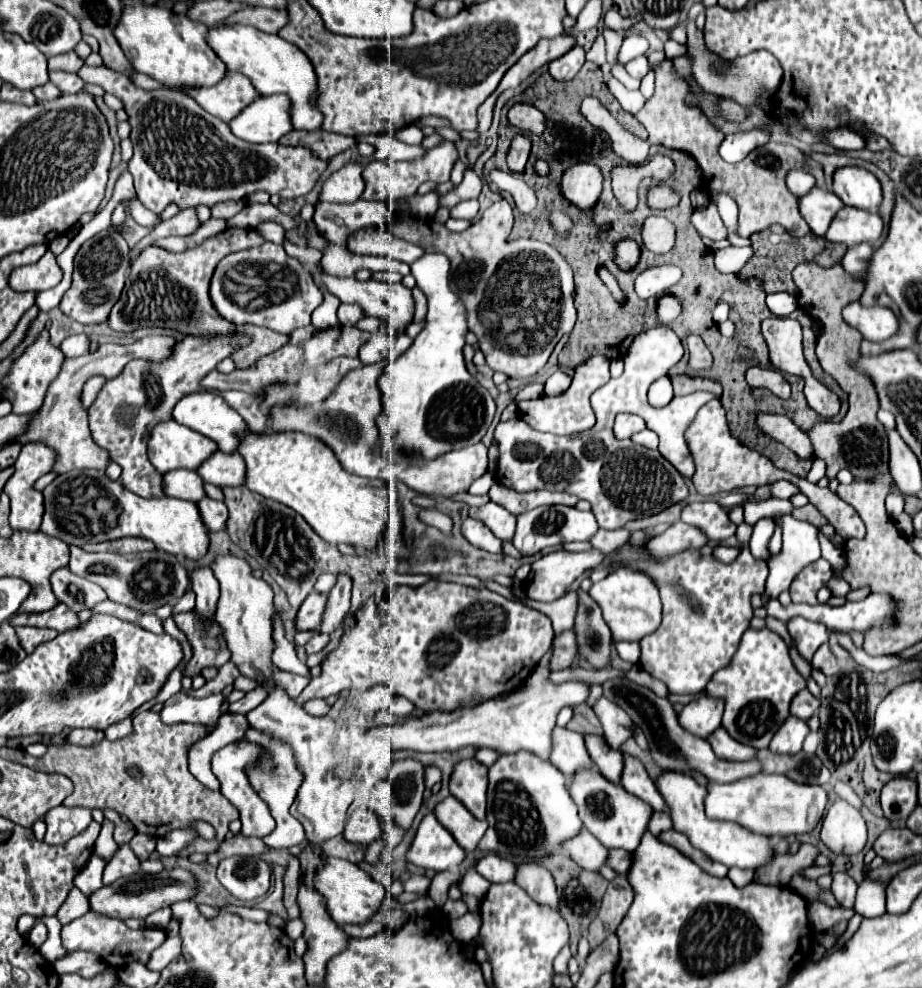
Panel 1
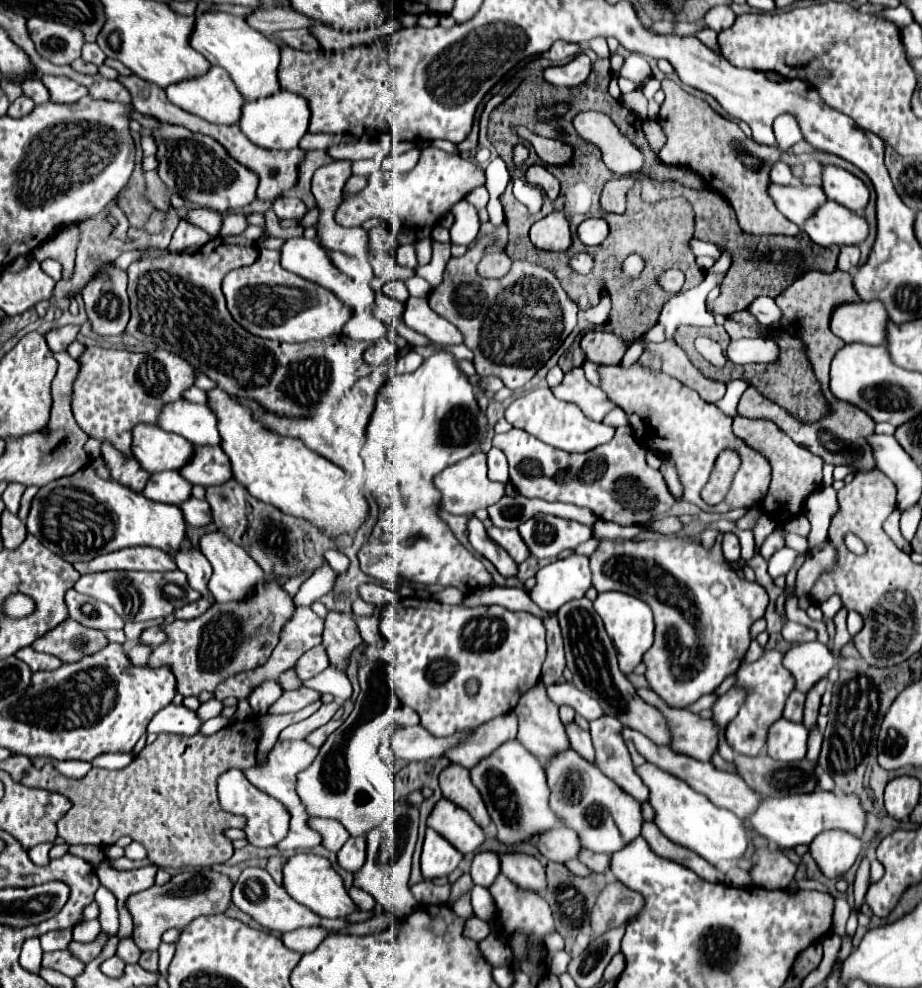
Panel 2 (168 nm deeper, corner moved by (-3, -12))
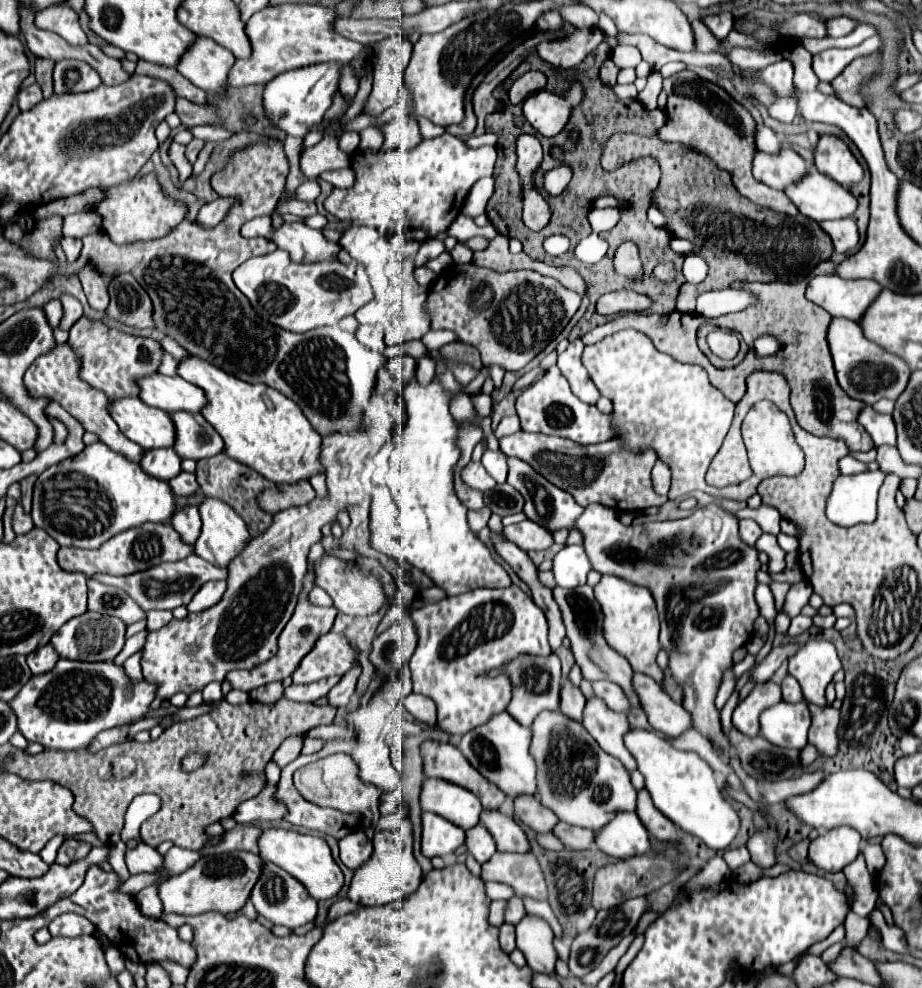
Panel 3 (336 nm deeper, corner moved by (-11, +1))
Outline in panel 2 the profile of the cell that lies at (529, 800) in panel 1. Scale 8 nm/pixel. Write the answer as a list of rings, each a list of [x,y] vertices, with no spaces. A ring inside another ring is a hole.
[[[516,739],[502,743],[494,753],[480,759],[470,769],[470,779],[480,791],[486,809],[498,829],[498,839],[506,845],[526,841],[536,833],[560,827],[560,819],[548,807],[548,785],[542,763],[528,753]]]

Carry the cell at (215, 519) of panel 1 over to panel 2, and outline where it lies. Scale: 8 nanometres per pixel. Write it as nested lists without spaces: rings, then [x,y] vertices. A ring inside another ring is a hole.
[[[190,497],[188,501],[184,501],[184,503],[180,505],[180,509],[182,509],[184,521],[186,521],[188,525],[202,527],[202,525],[208,525],[208,523],[212,521],[212,517],[210,517],[210,507],[208,507],[208,503],[202,501],[202,499]]]

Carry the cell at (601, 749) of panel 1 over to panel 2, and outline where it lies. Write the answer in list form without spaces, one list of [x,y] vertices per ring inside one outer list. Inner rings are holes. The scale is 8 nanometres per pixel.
[[[572,723],[572,725],[564,725],[566,727],[566,733],[568,733],[568,741],[572,745],[574,751],[578,751],[584,759],[592,761],[594,763],[594,747],[592,747],[592,741],[590,741],[590,733],[584,731],[580,725]]]

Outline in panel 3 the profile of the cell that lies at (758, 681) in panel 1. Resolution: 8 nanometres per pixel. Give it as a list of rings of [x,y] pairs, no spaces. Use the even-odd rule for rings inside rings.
[[[772,680],[770,682],[764,682],[760,686],[756,686],[746,700],[742,700],[734,714],[732,714],[732,724],[736,730],[740,730],[742,734],[746,736],[758,736],[760,734],[760,714],[778,704],[782,700],[782,688],[780,684],[774,684]]]

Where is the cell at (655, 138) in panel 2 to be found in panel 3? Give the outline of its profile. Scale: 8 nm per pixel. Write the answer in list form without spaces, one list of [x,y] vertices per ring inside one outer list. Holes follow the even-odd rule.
[[[658,134],[644,138],[644,156],[654,156],[660,162],[662,180],[654,192],[654,206],[668,218],[668,230],[700,246],[700,256],[706,258],[710,272],[700,284],[684,284],[678,294],[678,312],[694,314],[694,300],[702,290],[724,290],[732,282],[798,282],[812,268],[822,262],[824,246],[828,244],[828,258],[834,252],[832,238],[820,228],[818,222],[798,214],[794,218],[754,208],[752,202],[742,198],[734,188],[730,174],[722,172],[706,156],[694,150],[682,150],[680,144],[664,142]],[[668,160],[668,162],[666,162]],[[676,160],[676,162],[674,162]],[[686,164],[686,170],[684,170]],[[698,168],[698,170],[696,170]],[[688,172],[688,174],[682,174]],[[688,208],[714,208],[712,214],[688,214]],[[692,218],[698,218],[696,224]]]

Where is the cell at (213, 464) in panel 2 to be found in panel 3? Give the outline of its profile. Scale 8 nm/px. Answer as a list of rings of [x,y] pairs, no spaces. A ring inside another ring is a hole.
[[[172,414],[176,424],[174,450],[180,458],[204,460],[224,450],[224,440],[202,414]]]

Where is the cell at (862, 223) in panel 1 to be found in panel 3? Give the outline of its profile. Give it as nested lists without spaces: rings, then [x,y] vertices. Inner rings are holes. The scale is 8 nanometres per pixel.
[[[814,166],[810,168],[806,180],[788,188],[786,194],[804,216],[816,222],[852,218],[858,208],[858,200],[850,190],[816,172]]]

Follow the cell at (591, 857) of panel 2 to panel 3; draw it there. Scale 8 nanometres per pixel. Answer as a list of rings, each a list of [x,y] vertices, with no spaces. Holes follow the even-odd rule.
[[[560,822],[556,826],[556,832],[554,832],[568,848],[572,850],[588,850],[594,846],[594,840],[596,840],[596,834],[586,830],[586,828],[576,828],[576,826],[568,826],[564,822]]]

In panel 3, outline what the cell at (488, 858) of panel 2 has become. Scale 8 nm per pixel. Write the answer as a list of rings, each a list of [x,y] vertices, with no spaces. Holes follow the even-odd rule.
[[[478,824],[478,828],[470,828],[466,832],[466,846],[468,846],[468,852],[480,862],[488,862],[494,852],[496,852],[496,844],[494,844],[494,838],[490,836],[490,832]]]

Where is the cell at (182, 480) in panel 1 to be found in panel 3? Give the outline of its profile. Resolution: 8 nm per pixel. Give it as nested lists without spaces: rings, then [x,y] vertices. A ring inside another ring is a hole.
[[[160,448],[160,450],[146,450],[144,458],[140,460],[140,466],[146,474],[158,480],[172,480],[180,474],[180,456],[176,456],[174,448]]]

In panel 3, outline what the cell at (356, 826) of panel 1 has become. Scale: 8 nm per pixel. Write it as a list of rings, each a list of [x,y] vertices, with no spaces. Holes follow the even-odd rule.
[[[356,830],[340,840],[340,860],[356,870],[360,864],[364,864],[372,854],[372,840],[362,832]]]

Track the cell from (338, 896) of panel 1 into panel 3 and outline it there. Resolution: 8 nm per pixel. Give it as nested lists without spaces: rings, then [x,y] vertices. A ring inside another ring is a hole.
[[[272,828],[272,830],[262,832],[258,844],[260,844],[262,860],[274,862],[276,866],[284,868],[298,882],[302,882],[306,886],[306,890],[310,892],[310,896],[314,896],[316,900],[334,898],[342,890],[344,874],[342,874],[340,866],[334,862],[332,854],[330,854],[330,846],[326,844],[324,838],[312,836],[312,834],[300,834],[296,830]]]

